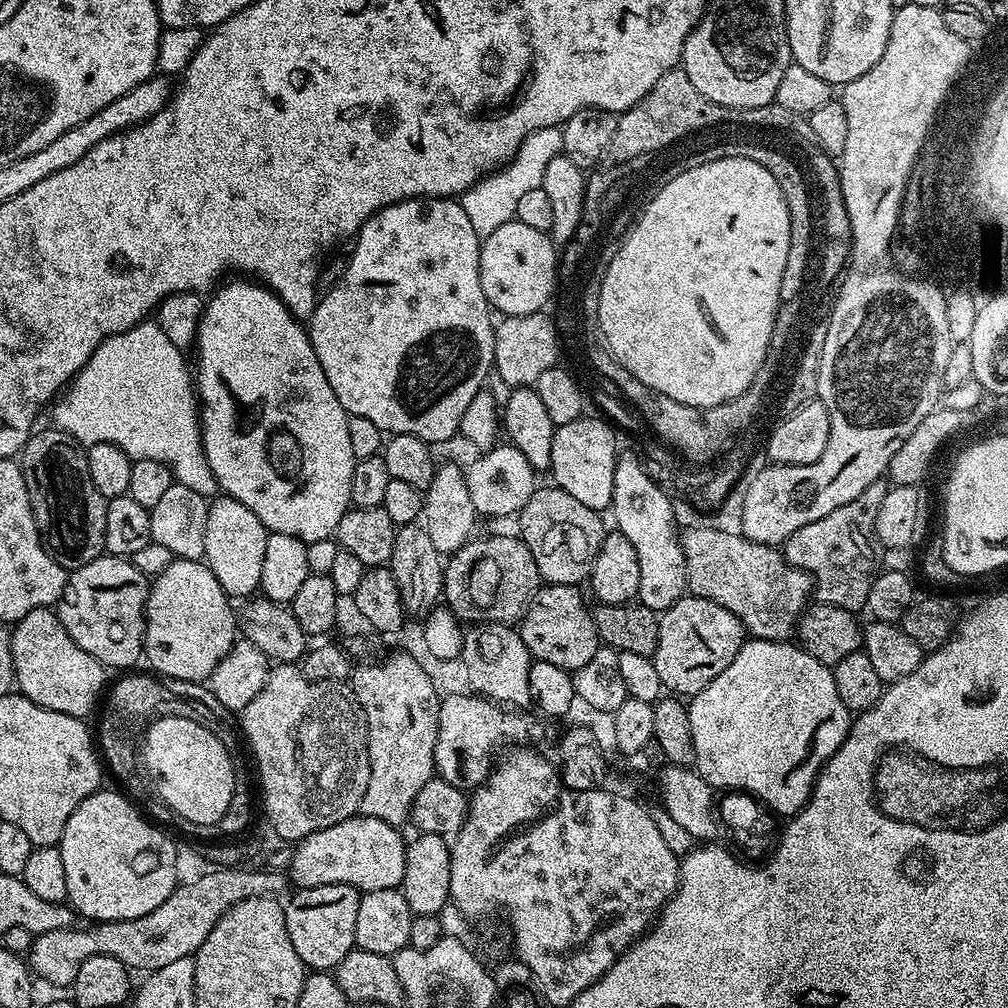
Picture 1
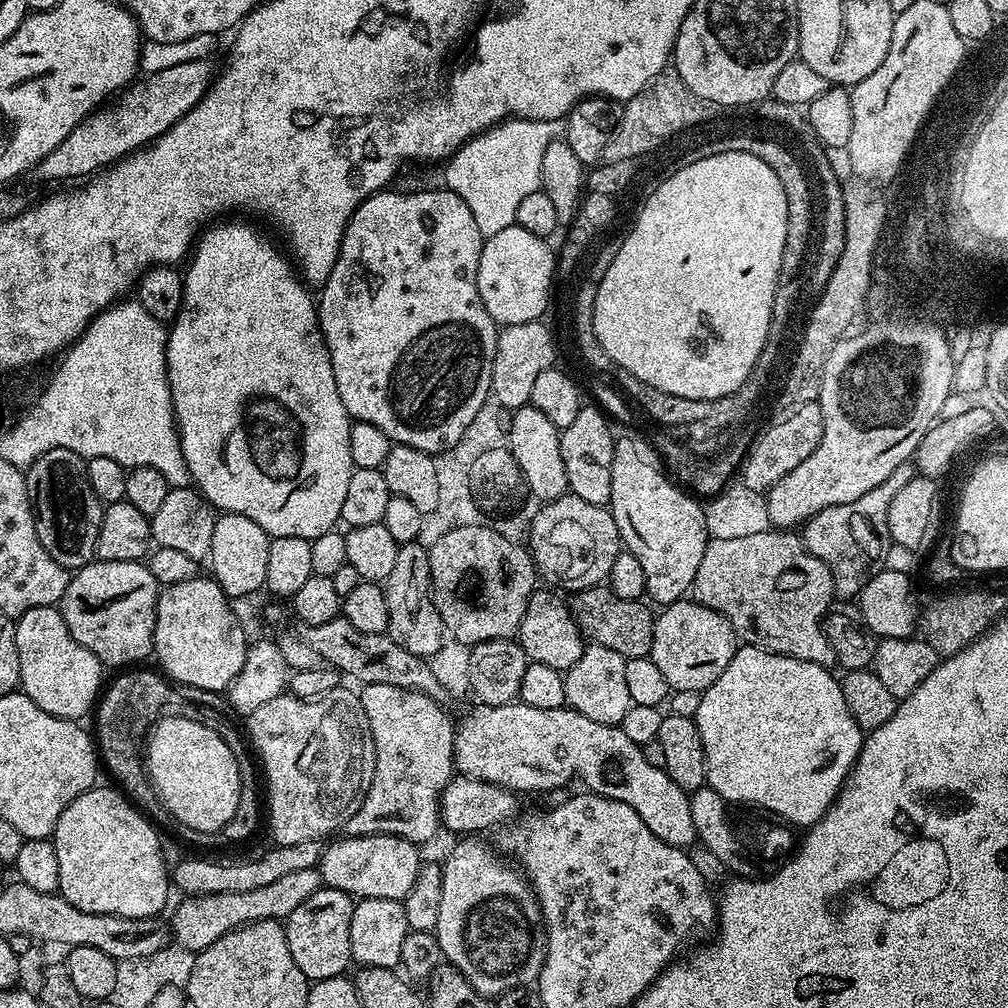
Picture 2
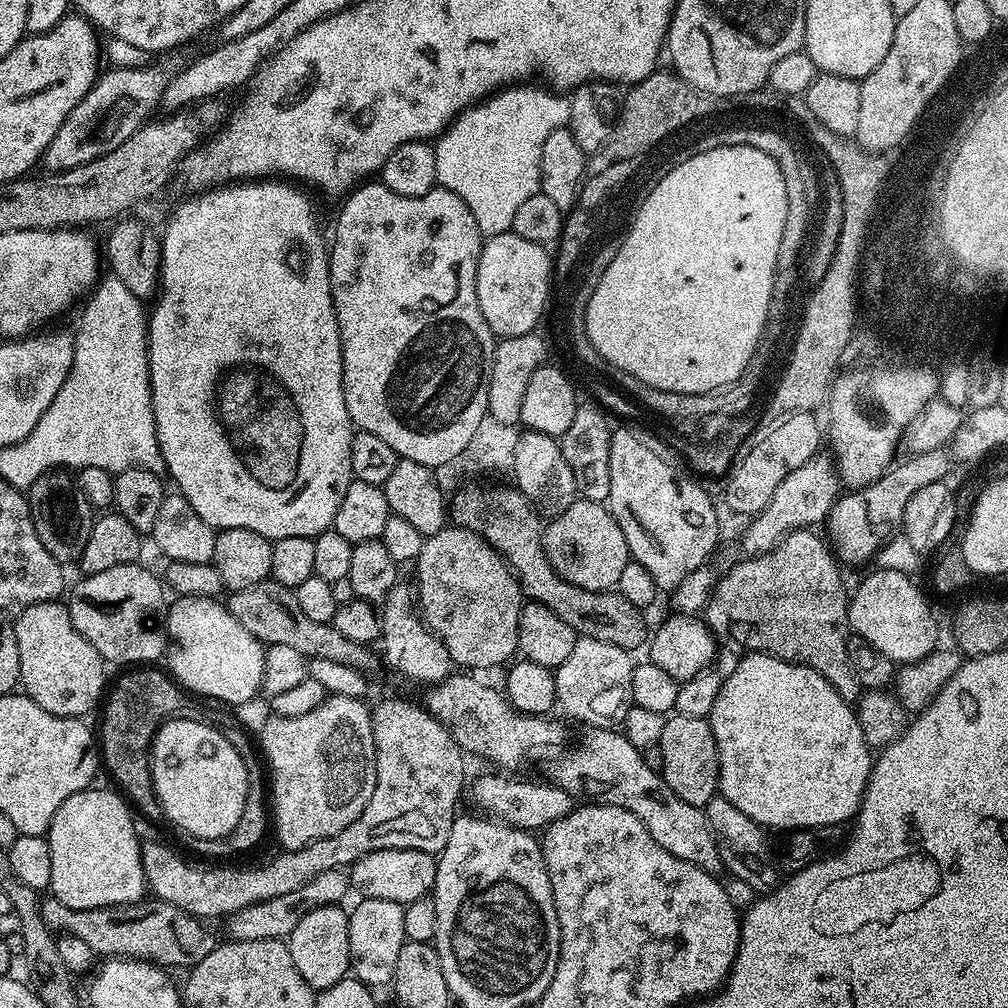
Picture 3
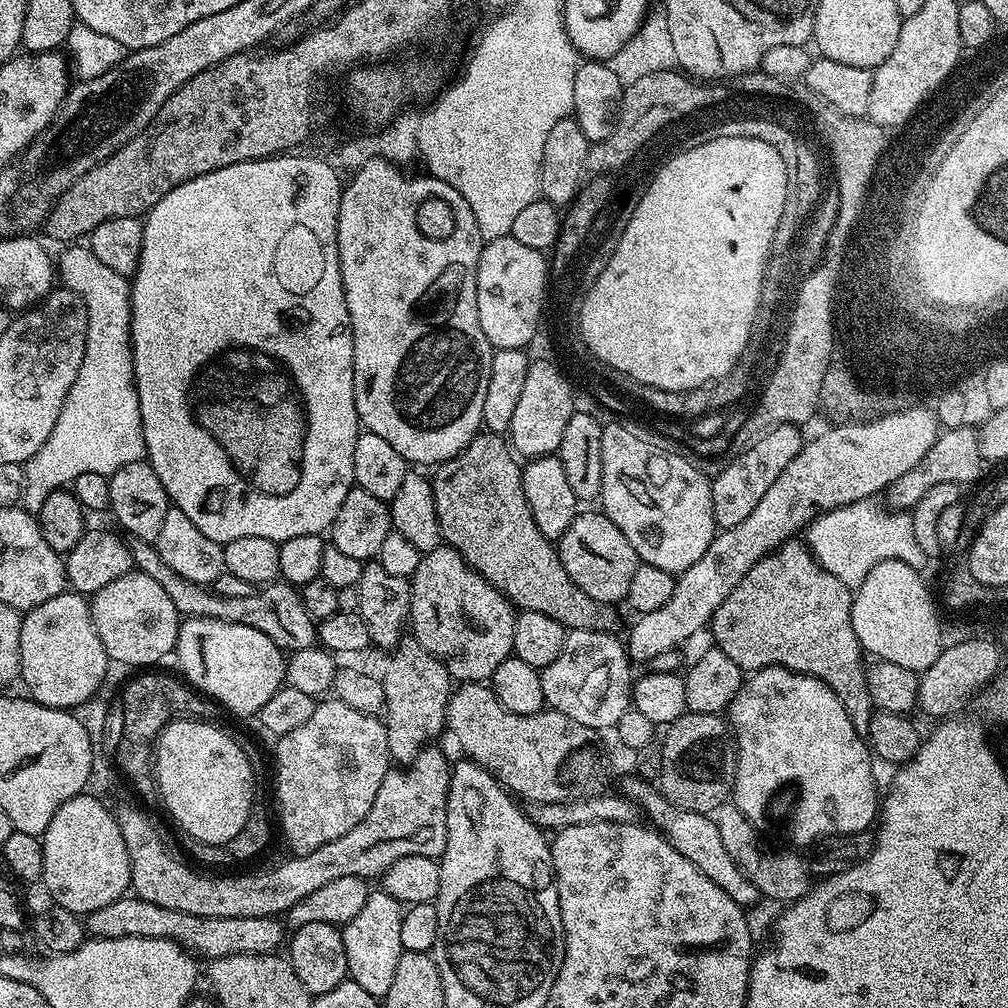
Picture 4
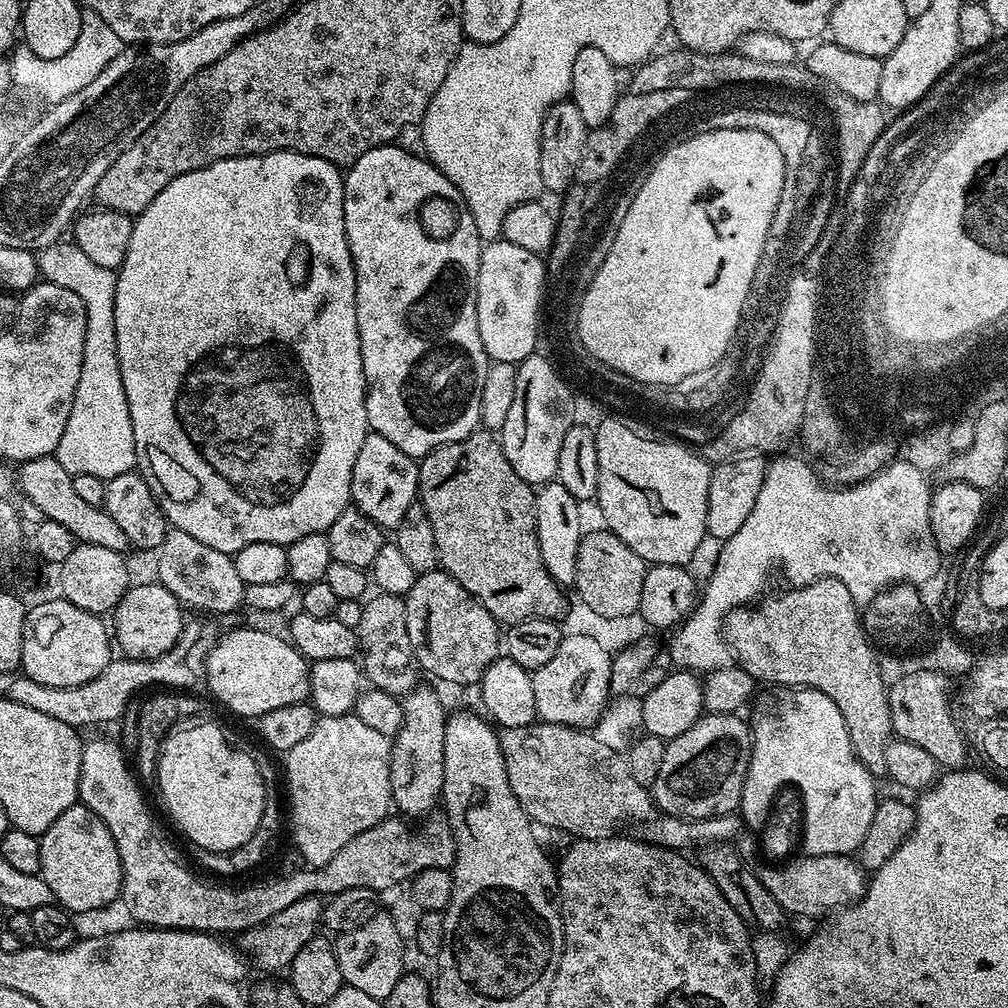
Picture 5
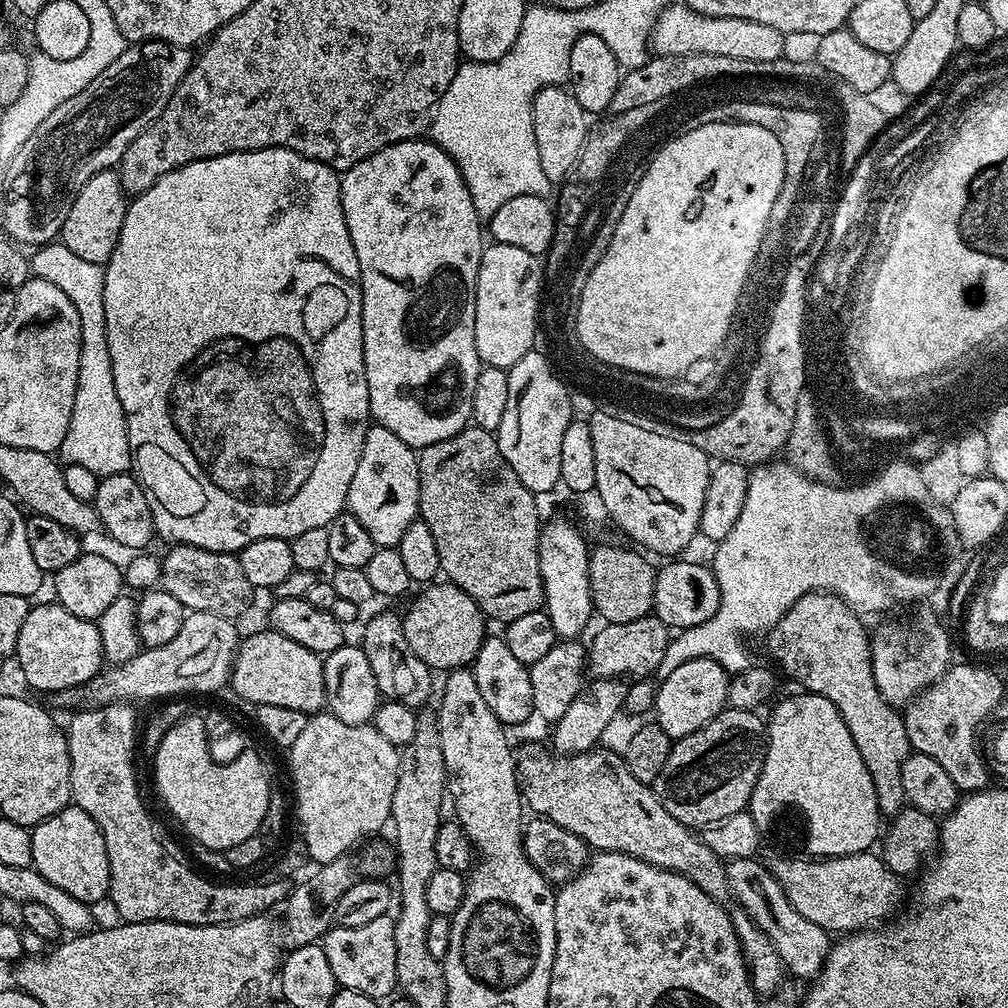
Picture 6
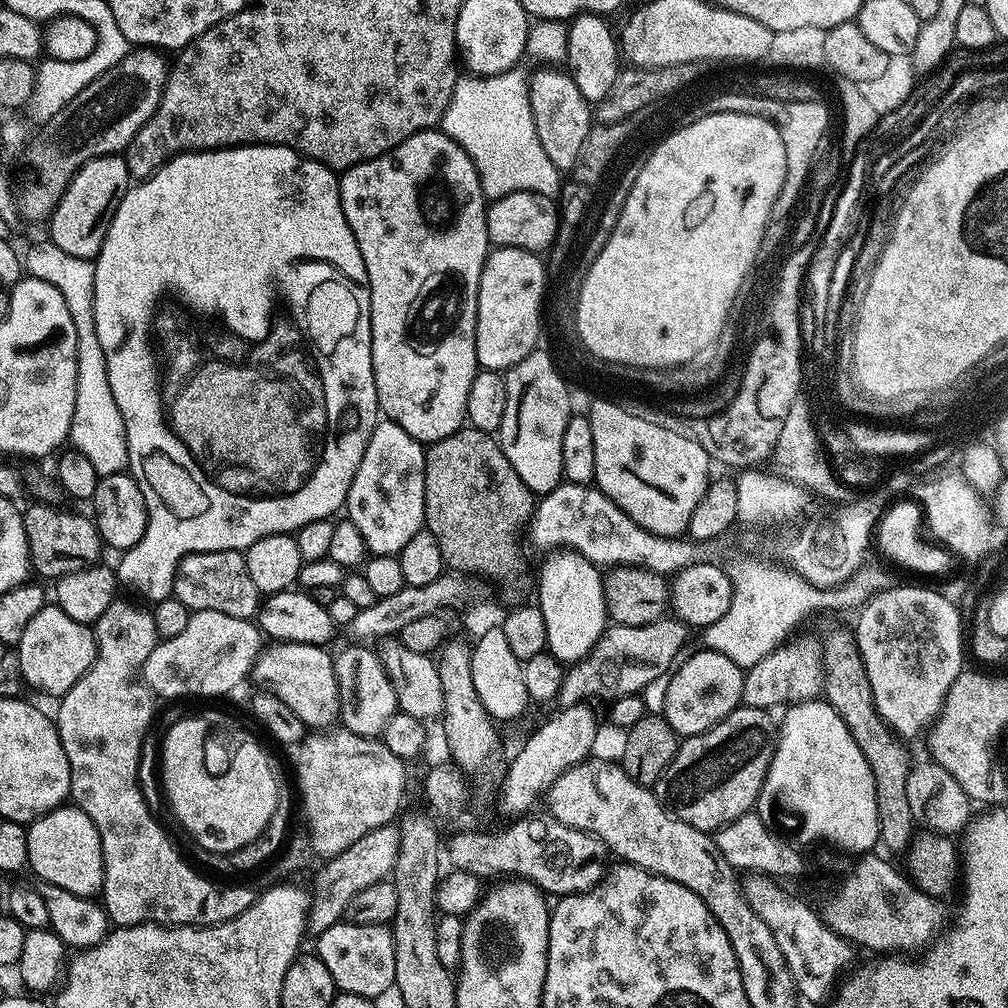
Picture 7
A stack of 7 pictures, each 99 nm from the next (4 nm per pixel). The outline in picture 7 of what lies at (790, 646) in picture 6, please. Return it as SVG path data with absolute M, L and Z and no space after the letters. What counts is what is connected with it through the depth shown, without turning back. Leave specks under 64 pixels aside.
M851 631L840 632L832 641L827 641L824 650L824 674L826 677L826 699L833 710L846 722L858 750L866 758L874 774L874 794L878 802L879 843L892 852L903 853L914 839L916 819L910 814L910 802L906 802L906 778L910 771L908 758L900 749L900 743L885 724L874 706L874 698L866 672L862 666L860 652L856 648L856 637Z

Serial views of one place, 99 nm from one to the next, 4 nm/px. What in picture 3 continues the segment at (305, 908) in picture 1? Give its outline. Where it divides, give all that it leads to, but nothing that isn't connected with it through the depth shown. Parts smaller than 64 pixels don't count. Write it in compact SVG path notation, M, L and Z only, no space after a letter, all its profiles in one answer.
M331 904L330 906L322 906L318 910L310 910L306 914L306 918L302 918L302 922L298 922L298 926L294 926L294 930L286 937L286 943L290 950L290 958L294 958L294 966L298 966L298 974L302 974L302 978L306 978L306 982L314 990L323 990L334 986L334 982L345 979L349 975L352 959L348 951L350 950L350 934L348 933L348 912L343 909L340 904Z

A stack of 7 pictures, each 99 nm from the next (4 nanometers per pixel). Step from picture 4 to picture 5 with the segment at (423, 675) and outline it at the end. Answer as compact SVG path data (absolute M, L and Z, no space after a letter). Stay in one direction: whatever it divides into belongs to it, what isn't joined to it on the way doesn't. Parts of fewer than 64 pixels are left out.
M417 686L402 700L404 706L404 723L391 737L392 761L390 762L390 786L392 787L392 803L401 817L424 816L432 807L437 807L444 790L444 747L446 746L446 711L440 696L432 688Z

